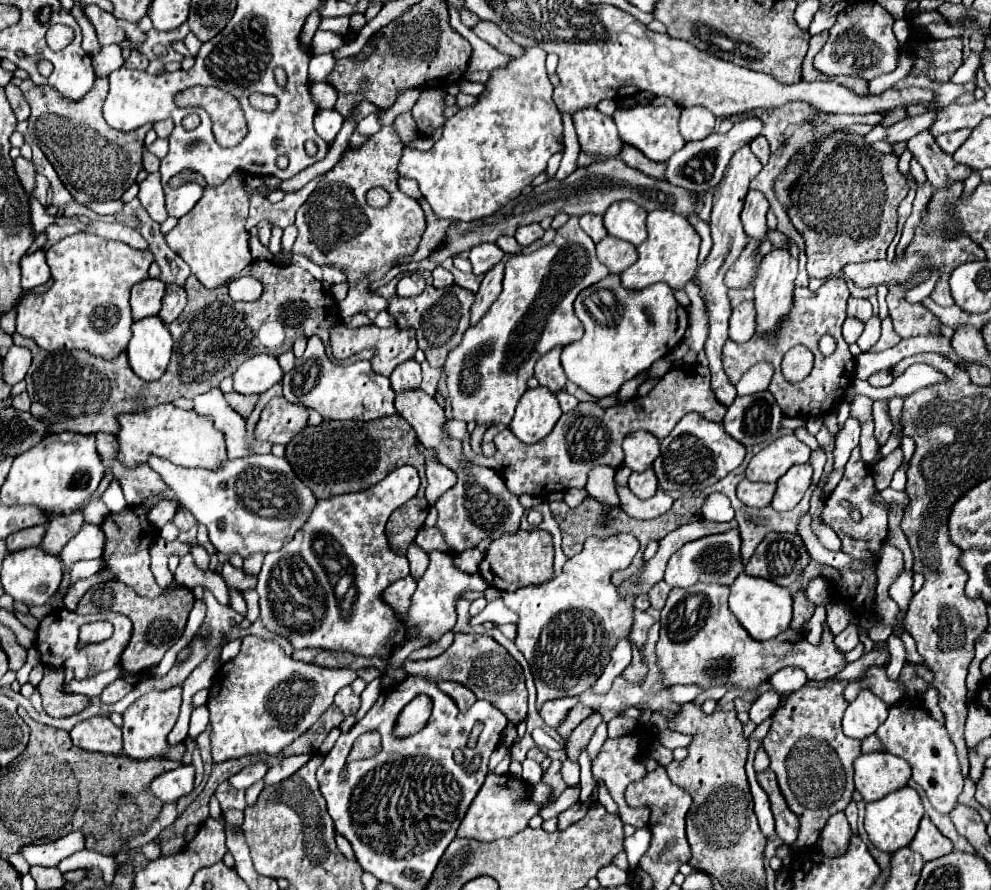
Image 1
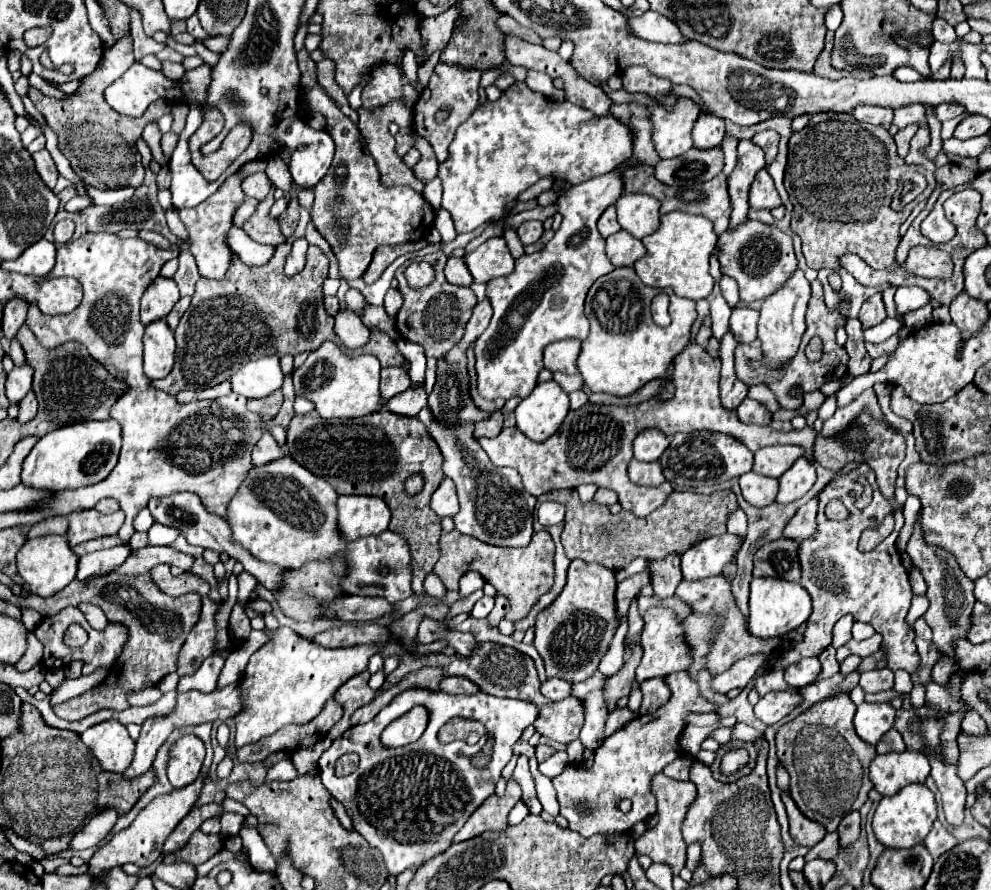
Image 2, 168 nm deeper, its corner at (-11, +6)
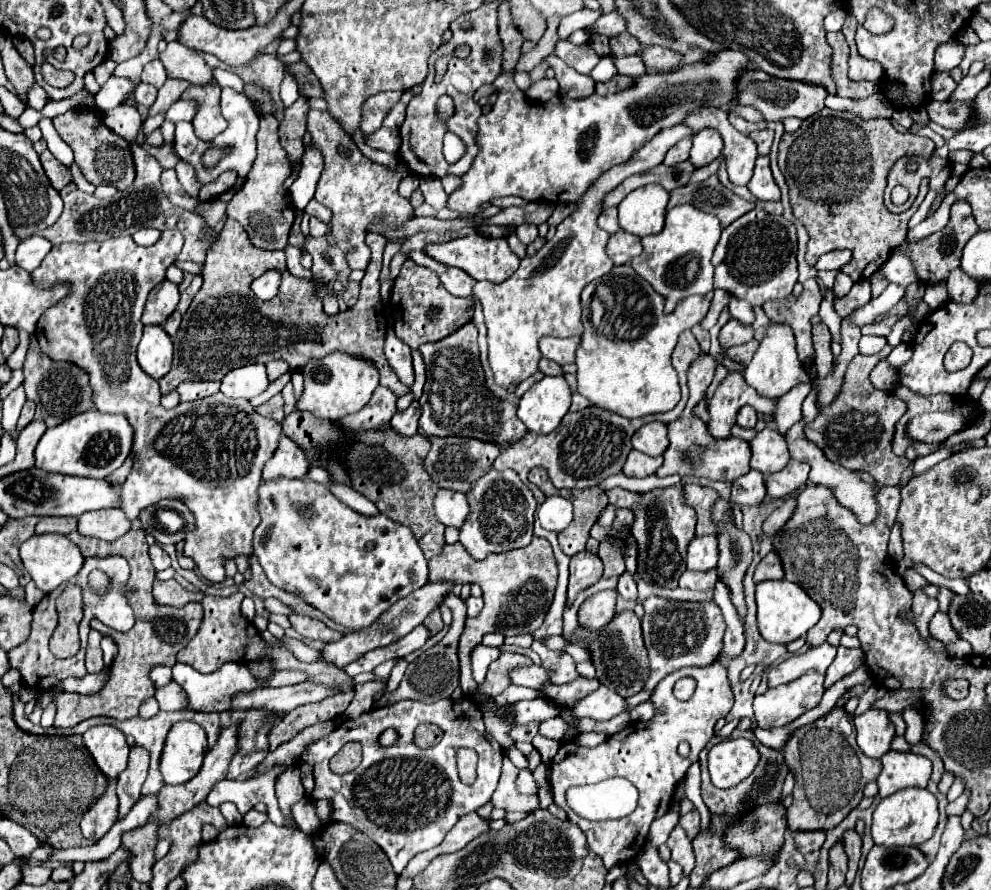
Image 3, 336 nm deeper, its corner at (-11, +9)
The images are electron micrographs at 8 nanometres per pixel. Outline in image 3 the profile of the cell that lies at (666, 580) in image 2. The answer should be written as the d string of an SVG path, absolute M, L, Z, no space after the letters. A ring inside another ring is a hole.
M676 484L670 488L654 488L646 494L628 492L622 488L606 490L608 502L618 504L634 512L632 536L638 542L638 570L636 576L646 580L648 584L676 588L680 574L686 570L686 546L694 538L696 512L684 502L684 484Z

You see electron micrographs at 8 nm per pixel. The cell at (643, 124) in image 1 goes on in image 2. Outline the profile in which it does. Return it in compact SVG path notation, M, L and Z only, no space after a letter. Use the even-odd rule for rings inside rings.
M678 97L672 107L648 105L652 121L652 141L660 159L672 159L692 147L692 125L700 115L700 107L688 99Z

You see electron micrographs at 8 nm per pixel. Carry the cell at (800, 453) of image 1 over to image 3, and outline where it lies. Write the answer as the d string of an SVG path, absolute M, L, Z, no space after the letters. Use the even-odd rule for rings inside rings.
M764 428L762 432L758 432L756 438L750 442L750 450L750 468L762 472L764 476L780 472L790 460L786 440L772 428Z

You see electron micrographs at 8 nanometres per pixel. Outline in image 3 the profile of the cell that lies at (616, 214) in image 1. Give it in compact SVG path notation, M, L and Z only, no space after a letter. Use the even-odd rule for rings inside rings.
M656 184L630 192L618 206L620 228L640 238L660 232L664 228L668 200L670 192Z

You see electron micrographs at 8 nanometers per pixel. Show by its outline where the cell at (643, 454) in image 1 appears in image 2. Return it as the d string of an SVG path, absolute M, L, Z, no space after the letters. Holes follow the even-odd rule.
M646 429L634 441L634 457L638 461L658 461L668 445L670 437L666 437L662 431Z

